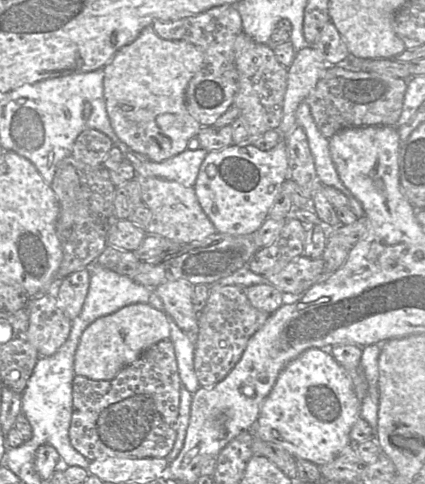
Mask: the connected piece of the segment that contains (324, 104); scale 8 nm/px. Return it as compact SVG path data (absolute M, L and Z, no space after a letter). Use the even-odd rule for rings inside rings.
M329 66L305 100L317 128L327 139L341 130L363 126L394 126L403 108L408 80L373 71Z

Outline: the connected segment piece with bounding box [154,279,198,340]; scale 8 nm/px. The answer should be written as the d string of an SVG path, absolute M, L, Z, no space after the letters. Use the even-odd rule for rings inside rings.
M180 279L163 283L154 289L161 299L164 311L177 326L193 336L198 327L198 314L193 305L193 287L191 283Z

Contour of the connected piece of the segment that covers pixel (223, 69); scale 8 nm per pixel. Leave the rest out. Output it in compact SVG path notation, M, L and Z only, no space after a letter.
M223 4L178 20L157 20L151 26L162 39L186 41L203 51L204 62L187 86L185 103L190 115L202 127L213 126L217 119L234 104L238 91L234 45L237 37L243 32L243 25L236 6Z

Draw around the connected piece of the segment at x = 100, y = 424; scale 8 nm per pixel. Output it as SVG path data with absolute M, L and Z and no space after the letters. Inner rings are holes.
M169 339L149 347L136 361L122 368L111 380L92 380L75 375L72 385L70 443L89 461L108 457L166 458L176 439L180 391L181 380L174 346Z

